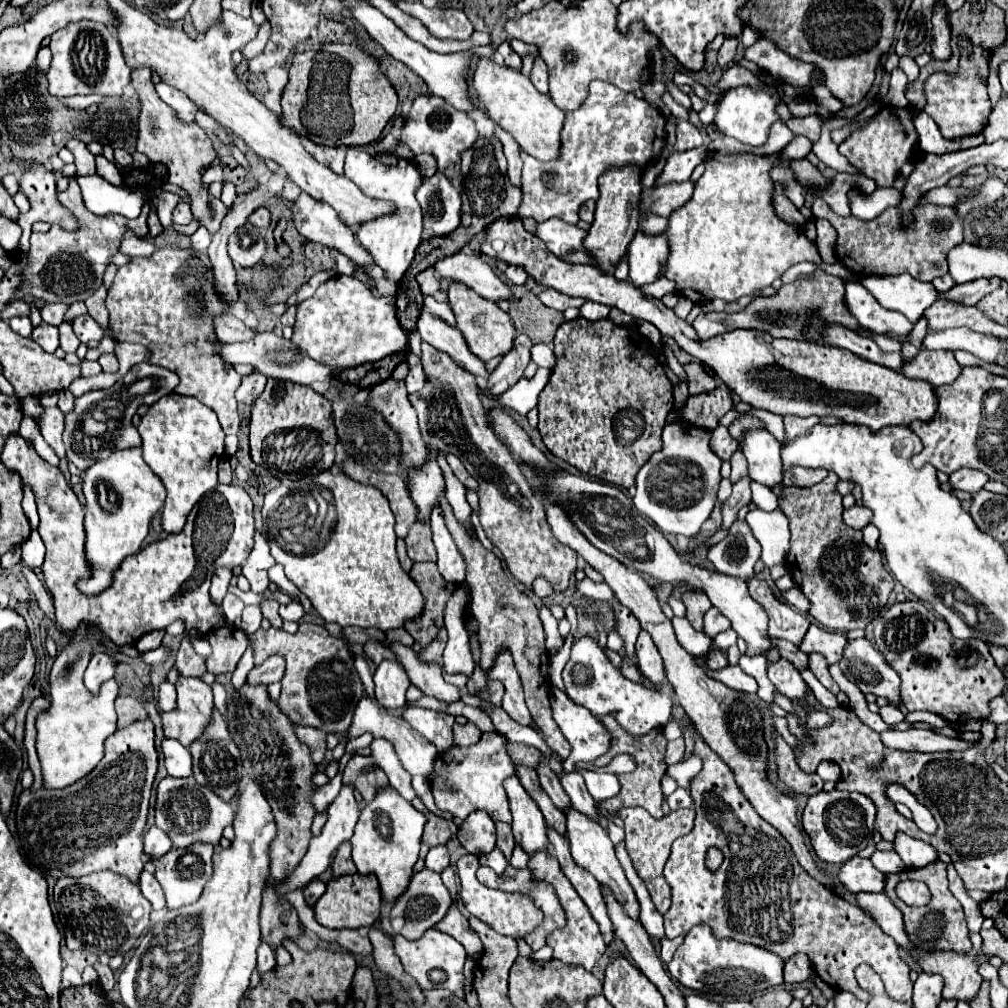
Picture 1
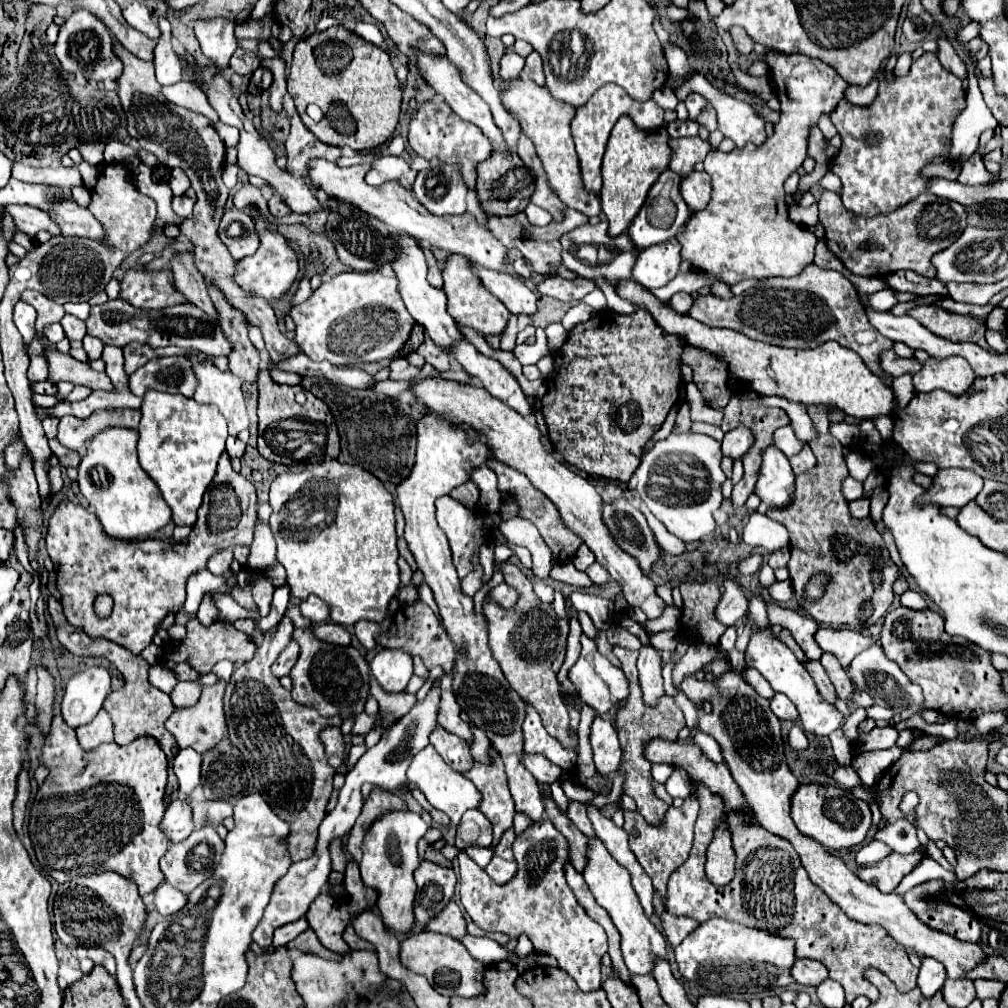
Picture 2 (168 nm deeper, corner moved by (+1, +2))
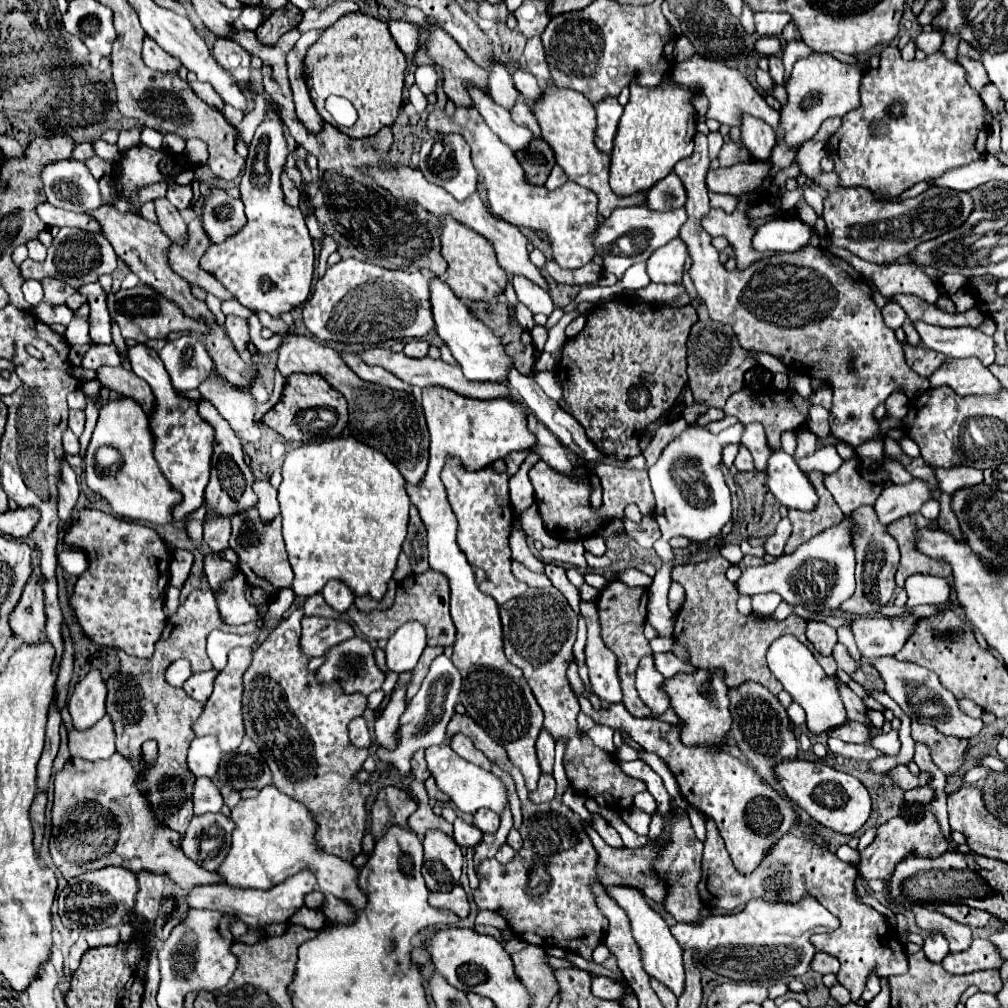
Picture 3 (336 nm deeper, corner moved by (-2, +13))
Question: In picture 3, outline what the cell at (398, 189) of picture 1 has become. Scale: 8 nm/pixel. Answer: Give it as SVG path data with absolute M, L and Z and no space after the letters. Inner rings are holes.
M437 276L431 278L429 282L429 292L431 292L431 310L433 310L433 322L439 338L449 346L451 354L455 360L461 364L463 374L467 380L505 380L507 368L513 366L511 358L505 354L499 338L493 336L493 332L475 316L471 316L471 308L459 300L451 288L441 282Z

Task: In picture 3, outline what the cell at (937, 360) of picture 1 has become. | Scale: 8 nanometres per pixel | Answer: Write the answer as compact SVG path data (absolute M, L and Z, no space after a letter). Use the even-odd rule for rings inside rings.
M947 358L931 376L929 384L951 386L957 394L995 394L999 392L999 380L977 358Z

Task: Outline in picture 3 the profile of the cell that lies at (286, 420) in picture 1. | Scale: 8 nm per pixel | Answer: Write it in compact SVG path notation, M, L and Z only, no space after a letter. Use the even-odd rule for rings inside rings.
M291 374L279 402L263 416L263 422L287 442L327 442L347 426L347 402L319 374Z

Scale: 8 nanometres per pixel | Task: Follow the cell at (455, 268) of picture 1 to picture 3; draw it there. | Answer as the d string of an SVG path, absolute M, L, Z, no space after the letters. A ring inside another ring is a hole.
M519 274L511 276L509 282L515 288L517 300L521 304L525 304L533 314L543 312L543 314L549 316L553 312L553 308L555 308L553 306L553 300L551 300L551 296L541 286L537 286L535 282L531 282L531 280L527 280L525 276L519 276Z

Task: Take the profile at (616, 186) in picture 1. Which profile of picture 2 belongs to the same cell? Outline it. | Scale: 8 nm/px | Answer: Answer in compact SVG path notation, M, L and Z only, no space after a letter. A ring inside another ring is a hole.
M620 117L612 129L612 135L606 145L606 155L602 163L602 211L610 223L610 235L620 235L640 207L646 201L650 187L656 183L662 171L668 169L668 159L672 157L672 147L668 147L668 131L664 129L638 129L630 117Z

